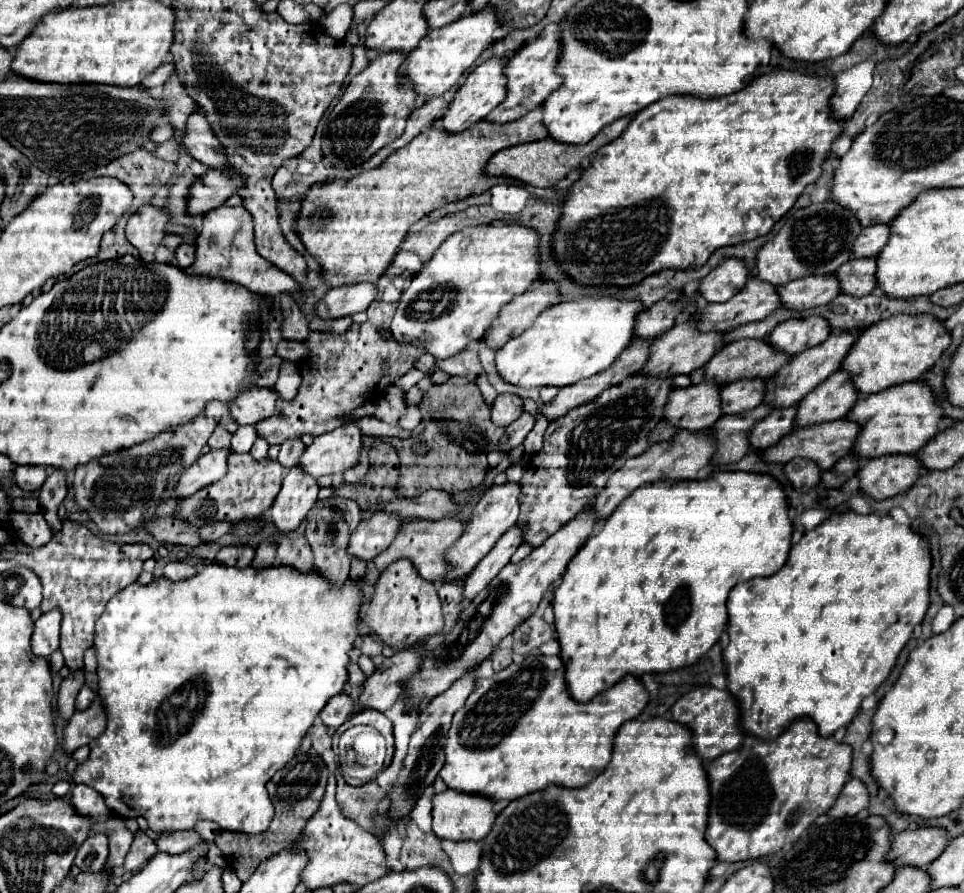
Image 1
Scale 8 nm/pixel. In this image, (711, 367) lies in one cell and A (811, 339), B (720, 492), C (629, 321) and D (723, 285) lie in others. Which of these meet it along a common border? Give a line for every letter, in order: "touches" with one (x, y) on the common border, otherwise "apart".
A: touches (778, 348)
B: apart
C: apart
D: apart

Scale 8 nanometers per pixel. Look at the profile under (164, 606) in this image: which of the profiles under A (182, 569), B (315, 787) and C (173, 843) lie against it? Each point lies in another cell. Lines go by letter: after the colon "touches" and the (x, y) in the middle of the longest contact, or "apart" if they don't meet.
A: touches (181, 579)
B: touches (271, 802)
C: touches (181, 829)

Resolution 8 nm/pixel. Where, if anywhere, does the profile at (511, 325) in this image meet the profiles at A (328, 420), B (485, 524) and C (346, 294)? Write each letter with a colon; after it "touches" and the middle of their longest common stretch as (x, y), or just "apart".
A: apart
B: apart
C: apart

